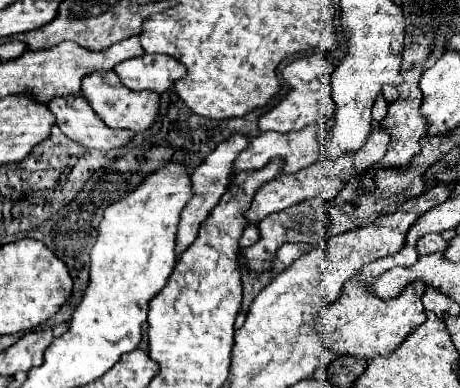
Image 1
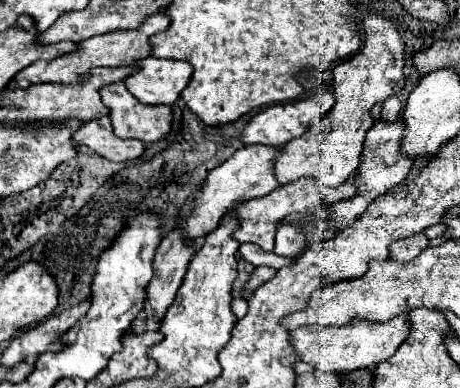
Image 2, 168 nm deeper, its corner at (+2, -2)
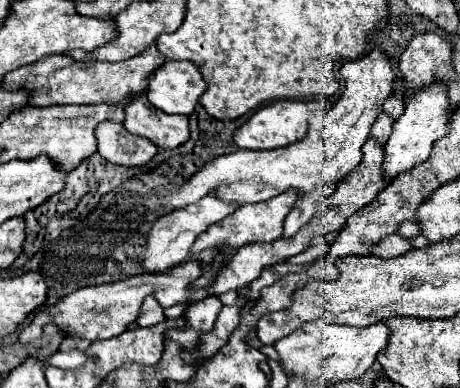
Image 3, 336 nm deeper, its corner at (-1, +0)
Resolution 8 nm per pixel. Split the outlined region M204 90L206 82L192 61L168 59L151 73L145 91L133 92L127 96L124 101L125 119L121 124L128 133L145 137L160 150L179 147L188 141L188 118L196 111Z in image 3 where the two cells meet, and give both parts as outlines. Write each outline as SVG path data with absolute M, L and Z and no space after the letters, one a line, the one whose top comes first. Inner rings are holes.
M168 59L151 73L145 93L151 105L164 113L190 116L204 90L206 82L192 61Z
M145 91L130 93L124 104L125 119L121 124L131 135L145 137L145 139L152 141L156 147L159 147L160 150L174 149L188 141L189 116L164 113L162 110L154 107L154 105L151 105Z

